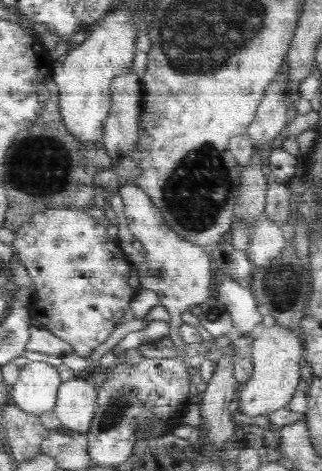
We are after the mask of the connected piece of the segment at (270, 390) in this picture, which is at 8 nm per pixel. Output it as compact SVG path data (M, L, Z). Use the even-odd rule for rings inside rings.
M275 324L265 328L259 334L259 338L253 341L249 349L253 374L248 382L239 386L241 392L236 398L239 401L240 413L255 418L285 409L290 403L300 384L299 360L301 355L305 354L299 339L301 333L300 329L285 328Z

